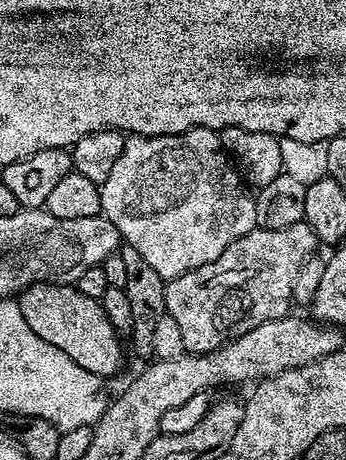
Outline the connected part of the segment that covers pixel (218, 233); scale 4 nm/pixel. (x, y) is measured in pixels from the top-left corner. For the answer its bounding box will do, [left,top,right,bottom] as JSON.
[100,128,259,281]

